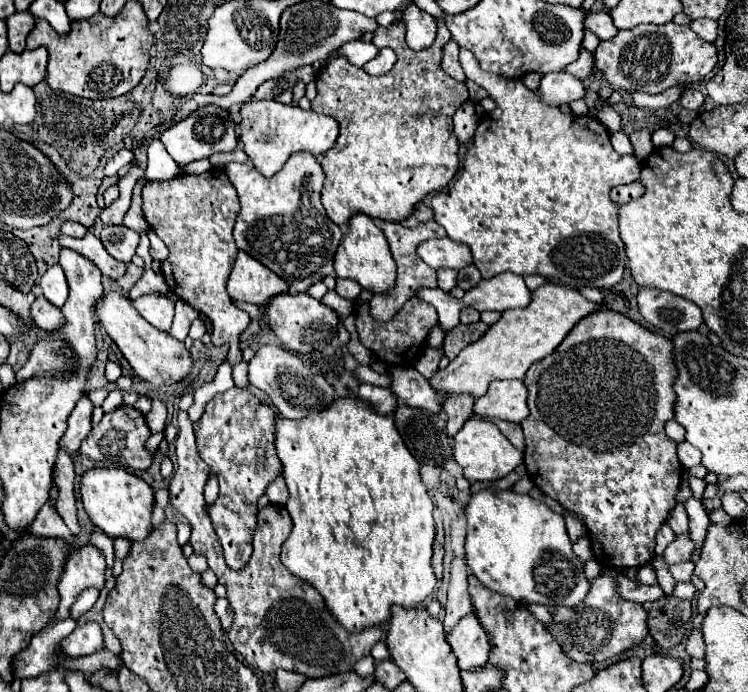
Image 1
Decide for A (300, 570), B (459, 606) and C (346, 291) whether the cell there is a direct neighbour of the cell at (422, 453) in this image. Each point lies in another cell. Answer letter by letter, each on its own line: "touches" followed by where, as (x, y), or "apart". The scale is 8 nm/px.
A: touches (403, 441)
B: apart
C: apart

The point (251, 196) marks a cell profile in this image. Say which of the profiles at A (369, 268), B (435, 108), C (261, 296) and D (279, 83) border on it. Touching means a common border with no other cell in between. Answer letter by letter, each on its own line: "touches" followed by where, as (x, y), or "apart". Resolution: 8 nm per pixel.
A: touches (334, 254)
B: touches (321, 200)
C: touches (267, 267)
D: apart

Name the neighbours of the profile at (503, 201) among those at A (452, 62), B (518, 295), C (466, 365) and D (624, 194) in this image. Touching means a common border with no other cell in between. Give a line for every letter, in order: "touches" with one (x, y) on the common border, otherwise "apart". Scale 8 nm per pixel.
A: touches (460, 64)
B: touches (503, 272)
C: touches (565, 285)
D: touches (618, 185)

